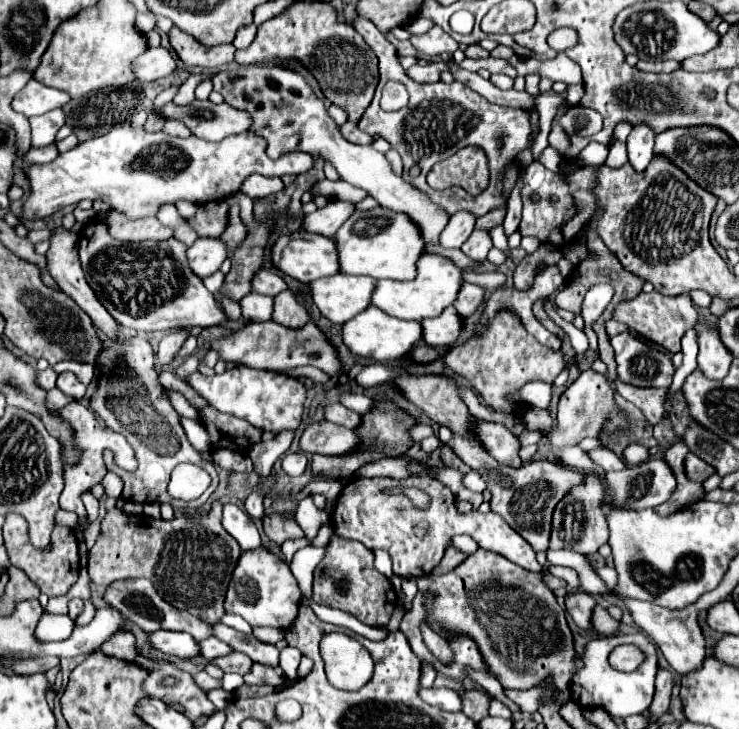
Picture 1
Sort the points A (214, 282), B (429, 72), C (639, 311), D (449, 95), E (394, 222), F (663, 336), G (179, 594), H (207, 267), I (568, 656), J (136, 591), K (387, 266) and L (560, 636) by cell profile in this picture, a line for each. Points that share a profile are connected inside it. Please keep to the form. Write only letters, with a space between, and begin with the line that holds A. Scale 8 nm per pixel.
A
B
C F
D
E K
G
H
I L
J

